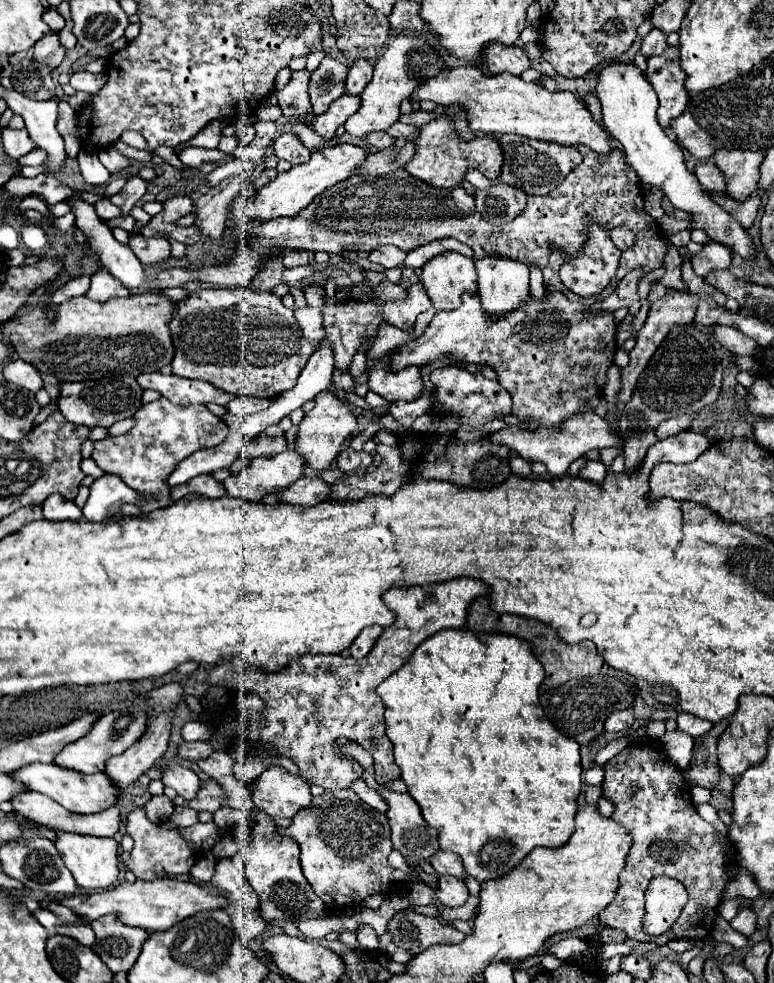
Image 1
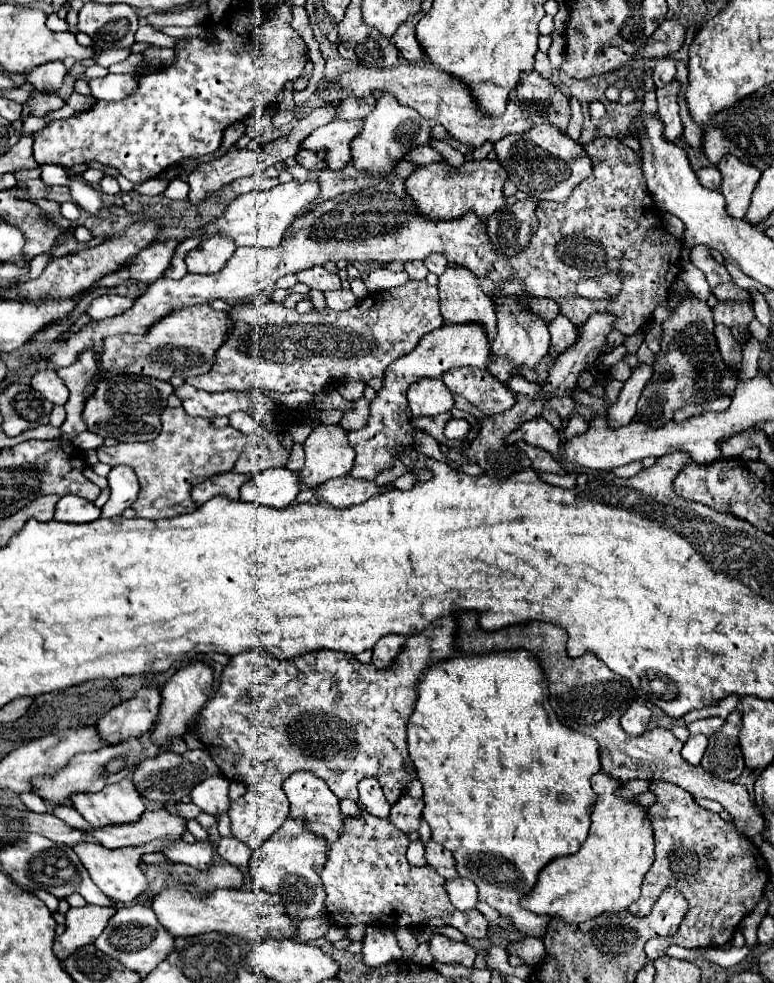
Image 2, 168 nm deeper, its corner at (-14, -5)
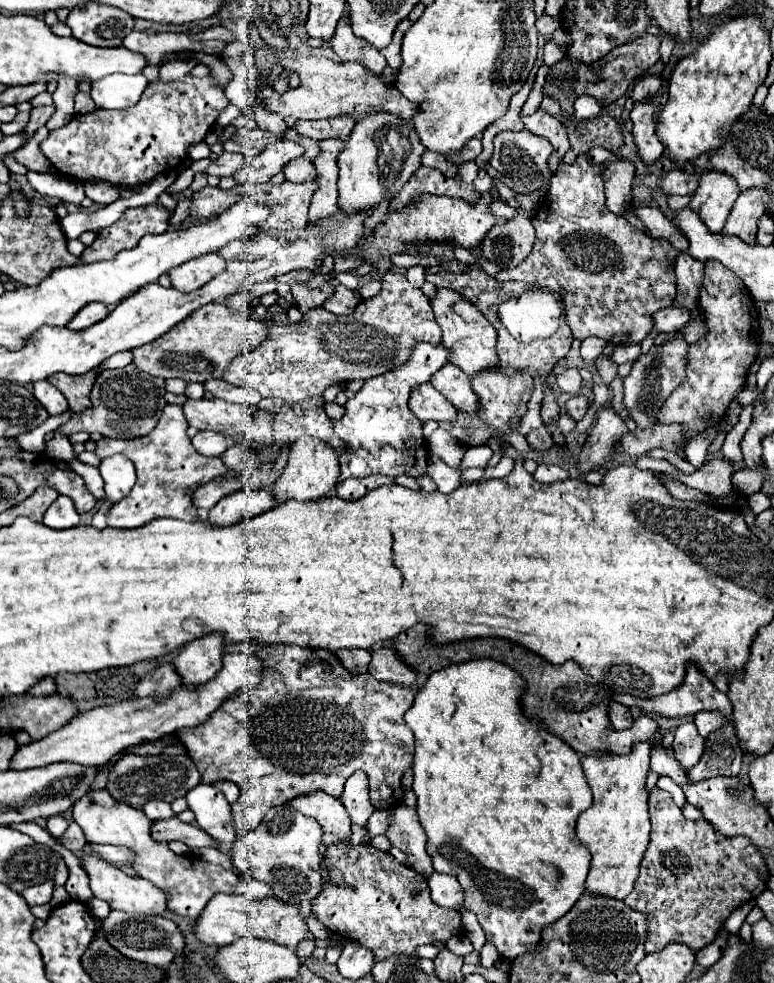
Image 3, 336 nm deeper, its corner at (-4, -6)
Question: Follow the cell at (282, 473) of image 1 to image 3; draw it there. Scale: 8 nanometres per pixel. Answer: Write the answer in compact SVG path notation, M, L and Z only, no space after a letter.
M238 490L224 496L208 514L208 522L214 526L230 526L240 520L258 516L276 506L274 496L268 490Z

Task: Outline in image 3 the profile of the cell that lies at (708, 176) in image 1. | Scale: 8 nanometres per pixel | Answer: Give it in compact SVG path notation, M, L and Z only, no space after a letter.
M672 168L662 178L662 188L668 196L692 196L698 190L698 174L688 174L686 170Z

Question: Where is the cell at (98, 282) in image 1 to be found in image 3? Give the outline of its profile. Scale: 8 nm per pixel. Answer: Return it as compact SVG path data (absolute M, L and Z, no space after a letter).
M88 304L84 306L80 312L76 312L76 316L68 322L68 328L70 330L82 330L82 328L88 328L100 320L104 320L108 316L108 306L104 304Z

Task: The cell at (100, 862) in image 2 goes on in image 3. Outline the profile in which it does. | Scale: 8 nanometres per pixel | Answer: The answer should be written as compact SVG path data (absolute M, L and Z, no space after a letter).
M84 852L80 856L80 864L84 872L90 876L90 888L92 894L100 900L106 900L112 910L122 910L128 914L162 914L166 908L166 896L160 888L156 888L152 882L144 878L130 878L114 864L108 864L94 852Z

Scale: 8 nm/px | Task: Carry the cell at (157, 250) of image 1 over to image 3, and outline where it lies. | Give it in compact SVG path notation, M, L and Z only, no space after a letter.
M204 254L170 269L167 273L173 288L190 292L210 282L222 270L224 270L224 260L220 254Z

